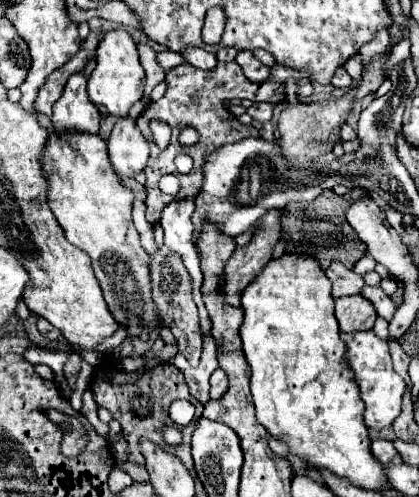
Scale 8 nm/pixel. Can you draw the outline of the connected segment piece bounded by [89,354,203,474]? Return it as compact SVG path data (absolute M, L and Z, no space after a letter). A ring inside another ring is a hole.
M103 354L103 368L99 368L99 372L93 372L91 378L89 378L89 384L91 384L91 392L93 392L93 398L99 406L107 408L115 420L119 420L121 428L123 428L123 434L129 442L129 460L135 462L135 464L141 464L141 452L139 452L139 440L141 438L149 438L153 440L155 444L159 444L161 448L173 452L177 458L181 458L181 462L189 468L191 474L195 474L193 470L193 458L191 458L191 450L189 450L189 442L191 442L191 434L195 430L195 424L197 420L201 418L201 412L203 412L203 404L193 400L193 396L189 396L189 390L187 390L187 384L185 384L185 378L183 378L183 372L175 366L175 364L169 364L169 362L159 362L155 364L153 368L145 370L145 374L135 382L135 384L121 384L119 388L107 388L107 384L111 382L109 380L109 372L111 368L107 366L113 366L111 362L111 356L109 354ZM173 400L189 400L195 404L197 412L195 412L195 418L189 426L181 428L181 434L183 434L183 442L179 444L179 448L169 448L169 444L165 444L163 440L163 426L169 426L171 420L167 416L167 410L171 406Z

